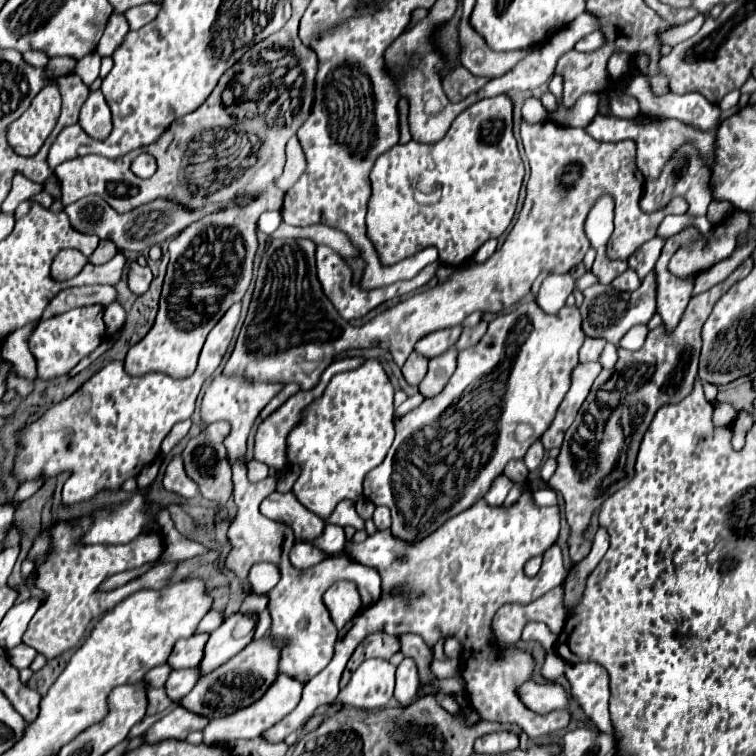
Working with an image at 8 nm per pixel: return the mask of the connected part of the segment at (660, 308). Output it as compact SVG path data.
M691 227L691 229L677 233L675 237L669 237L663 247L663 253L655 265L657 313L663 317L667 333L671 333L677 327L677 323L691 299L691 291L693 291L693 279L689 279L689 283L681 283L681 279L673 279L673 275L669 275L667 263L669 263L673 251L677 251L677 243L685 243L685 239L691 239L697 233L699 231Z

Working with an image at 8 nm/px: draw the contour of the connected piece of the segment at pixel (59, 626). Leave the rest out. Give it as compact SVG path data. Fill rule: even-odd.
M83 517L77 527L71 527L67 523L57 523L49 531L39 535L39 539L35 541L35 545L29 553L29 559L35 561L37 557L43 557L49 547L53 547L53 551L49 553L45 563L37 567L37 587L41 591L45 591L47 599L39 607L35 617L31 619L29 629L23 637L25 645L37 649L47 659L53 659L53 657L61 655L63 651L75 647L81 641L81 637L85 635L87 625L93 619L107 613L109 609L113 609L127 595L135 593L137 589L161 589L161 587L165 587L169 583L173 569L177 567L177 563L157 563L151 571L147 571L143 577L127 583L125 587L119 587L119 589L109 591L109 593L99 593L97 587L107 577L121 573L121 571L127 571L127 569L141 567L145 563L159 561L159 557L163 553L163 541L161 541L161 535L145 533L145 535L139 535L133 543L127 543L121 547L117 547L117 545L79 545L77 541L87 531L89 523L91 523L91 517Z

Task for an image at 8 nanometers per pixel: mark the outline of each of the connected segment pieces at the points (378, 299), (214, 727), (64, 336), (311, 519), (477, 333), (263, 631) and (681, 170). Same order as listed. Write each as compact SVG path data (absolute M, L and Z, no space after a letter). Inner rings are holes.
M317 245L317 277L321 281L321 287L323 287L323 293L329 297L329 301L333 303L333 307L339 311L339 315L345 319L345 321L351 321L351 319L359 319L363 315L367 315L371 309L379 307L381 303L389 301L389 299L395 299L399 295L405 295L405 293L411 293L423 285L427 285L435 275L437 275L437 269L439 269L439 263L431 263L425 267L425 271L421 271L415 279L411 281L401 281L401 283L393 283L393 285L387 285L387 287L377 287L377 289L361 289L357 283L353 283L353 271L351 267L343 261L343 257L339 253L335 253L331 247L327 245Z
M279 675L277 677L277 683L273 683L273 687L269 687L269 691L253 705L229 715L229 717L221 717L221 719L213 719L209 721L209 725L203 729L203 735L205 735L205 743L213 743L213 741L235 741L235 739L255 739L259 737L263 731L267 731L269 727L273 727L275 723L279 723L285 715L289 715L299 699L301 699L301 689L303 685L297 683L295 679L289 679L287 675Z
M101 305L77 307L51 319L41 319L27 341L29 351L37 359L37 377L49 381L67 375L83 357L87 357L91 351L99 347L103 337L105 337L105 323Z
M271 493L261 503L261 513L273 521L285 523L301 541L311 541L323 533L323 519L307 511L293 493Z
M479 321L475 327L465 327L465 331L461 333L459 341L455 343L457 351L463 351L463 349L467 349L467 347L477 345L479 339L485 335L485 331L487 331L487 321Z
M266 608L257 618L257 627L253 639L260 639L268 634L271 627L271 617L268 609Z
M683 143L675 149L671 159L665 163L661 175L655 181L647 181L641 195L641 209L645 213L659 211L669 203L673 197L683 197L689 203L689 215L705 215L707 207L711 203L711 191L709 191L709 167L701 159L701 153L693 147L693 143Z

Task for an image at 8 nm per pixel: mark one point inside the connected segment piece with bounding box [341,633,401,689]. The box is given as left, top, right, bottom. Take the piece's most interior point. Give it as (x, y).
(379, 645)

